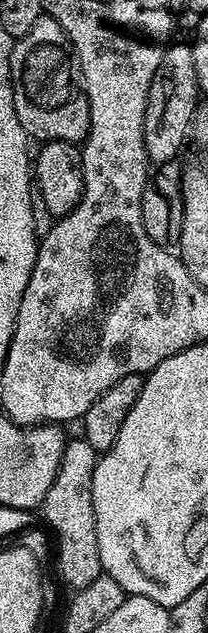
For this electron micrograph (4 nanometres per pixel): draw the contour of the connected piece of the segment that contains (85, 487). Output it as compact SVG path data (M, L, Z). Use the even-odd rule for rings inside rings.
M85 437L71 438L62 450L56 481L48 489L40 512L58 538L58 571L70 589L87 587L104 572L100 561L100 545L96 541L96 513L92 505L92 477L98 464L99 452L88 445Z

